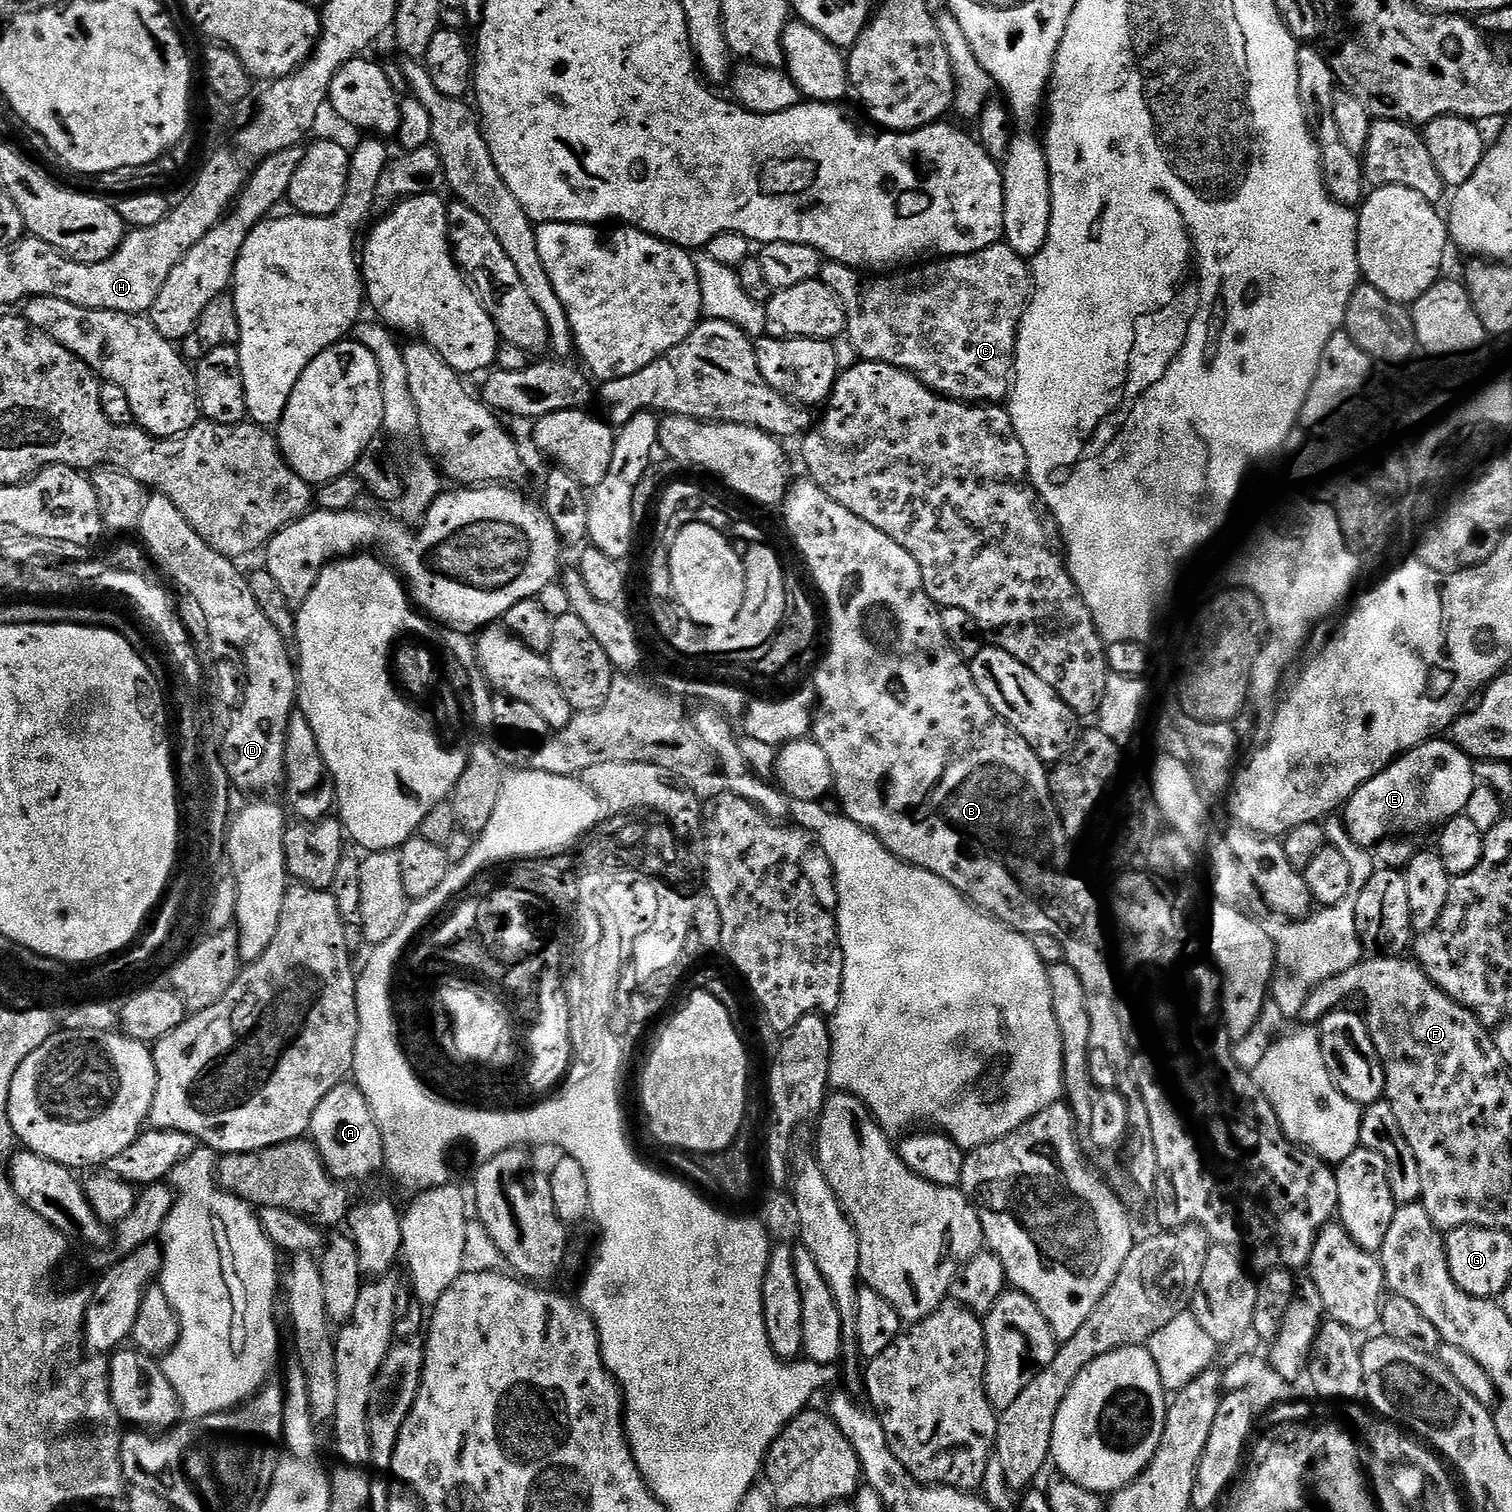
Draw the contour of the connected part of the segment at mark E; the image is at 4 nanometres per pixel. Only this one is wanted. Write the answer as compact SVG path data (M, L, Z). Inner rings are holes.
M1437 738L1411 748L1361 786L1348 799L1342 817L1355 840L1372 850L1384 840L1412 838L1423 828L1436 830L1455 816L1465 815L1477 787L1476 764L1472 757L1451 739Z

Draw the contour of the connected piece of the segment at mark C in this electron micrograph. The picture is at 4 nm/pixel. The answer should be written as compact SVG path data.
M1006 242L991 244L977 252L971 252L965 256L946 256L936 258L933 264L925 268L912 266L907 270L896 270L893 276L888 274L861 274L849 264L837 264L835 262L824 262L820 266L819 279L828 284L836 296L844 304L844 319L846 321L846 340L852 343L852 348L857 352L861 361L877 360L883 364L894 364L899 368L905 368L913 376L919 378L927 388L940 393L946 398L953 398L961 402L1000 402L1009 395L1014 369L1016 367L1016 331L1020 329L1020 320L1024 316L1024 307L1028 305L1030 289L1033 287L1030 275L1030 264L1025 257L1017 254Z

